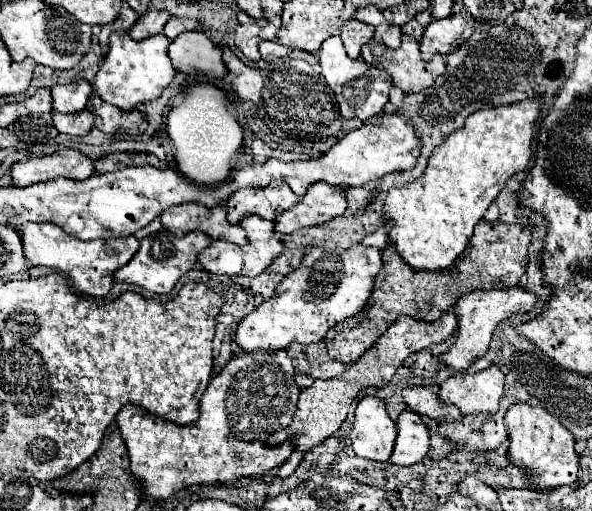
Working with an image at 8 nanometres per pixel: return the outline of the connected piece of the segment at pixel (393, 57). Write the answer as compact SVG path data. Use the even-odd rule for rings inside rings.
M402 35L402 45L398 49L384 47L382 43L370 39L366 45L362 45L362 57L364 57L366 63L384 69L392 77L392 83L396 87L400 87L402 91L406 91L406 93L410 93L410 91L418 93L418 91L430 87L434 83L434 79L446 71L444 55L440 55L440 53L436 53L432 57L432 61L422 61L422 57L420 57L420 43L412 35Z

